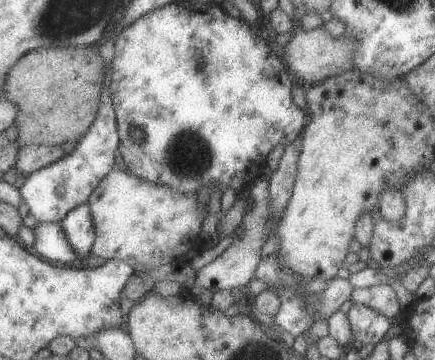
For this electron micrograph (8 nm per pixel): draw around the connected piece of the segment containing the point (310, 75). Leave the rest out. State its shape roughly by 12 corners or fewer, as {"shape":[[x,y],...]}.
{"shape":[[324,26],[299,30],[284,61],[303,84],[351,70],[355,44]]}

